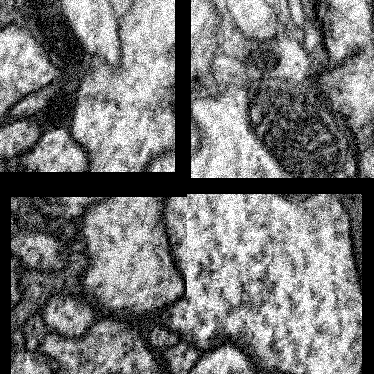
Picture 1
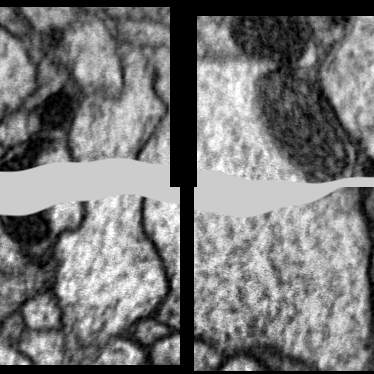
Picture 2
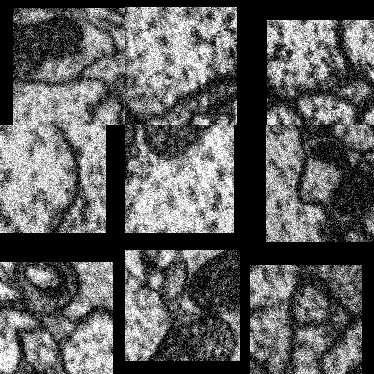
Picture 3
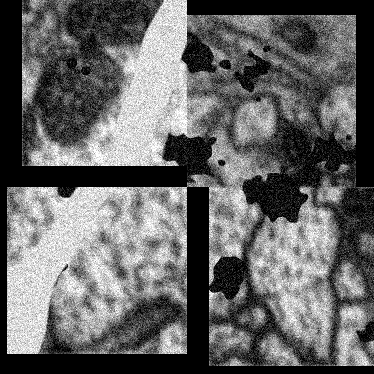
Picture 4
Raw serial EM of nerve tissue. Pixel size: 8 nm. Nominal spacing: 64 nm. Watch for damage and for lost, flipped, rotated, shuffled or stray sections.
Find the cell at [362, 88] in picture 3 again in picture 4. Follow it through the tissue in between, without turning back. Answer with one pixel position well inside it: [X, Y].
[255, 317]

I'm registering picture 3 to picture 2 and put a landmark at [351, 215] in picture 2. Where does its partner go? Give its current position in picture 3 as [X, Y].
[137, 181]

